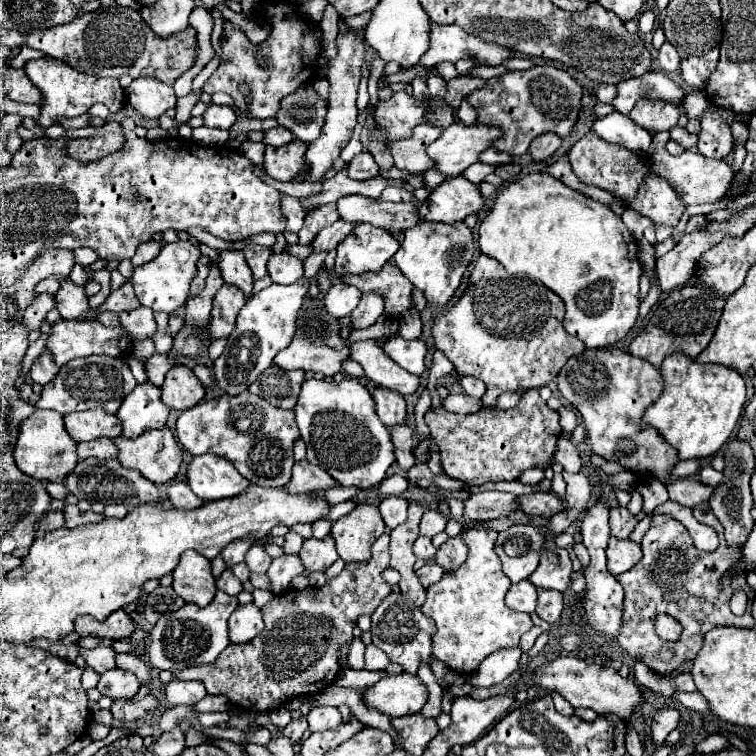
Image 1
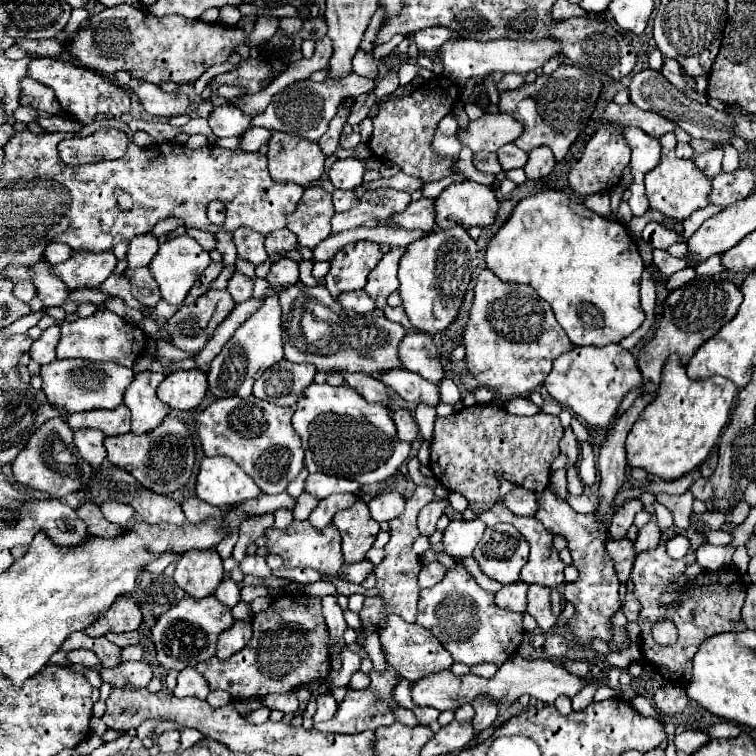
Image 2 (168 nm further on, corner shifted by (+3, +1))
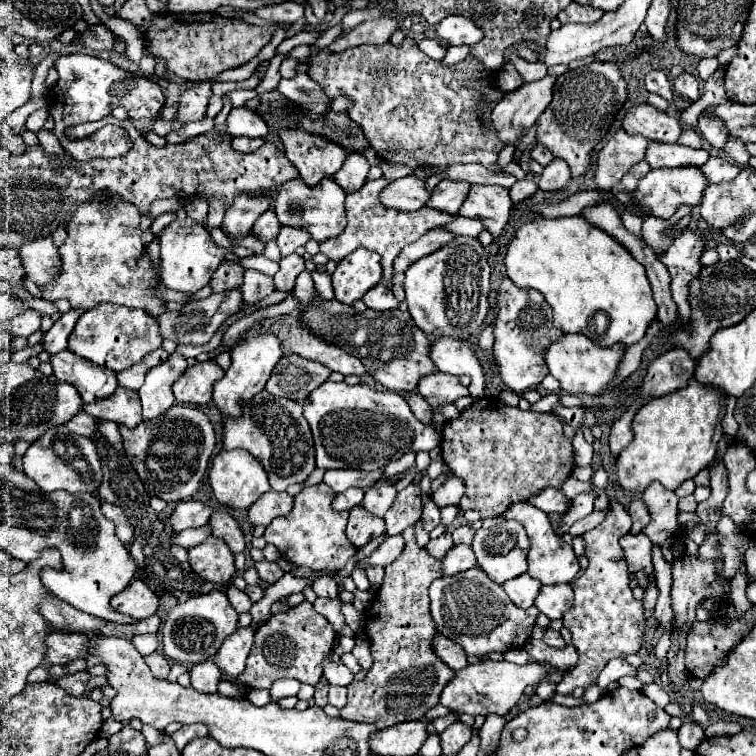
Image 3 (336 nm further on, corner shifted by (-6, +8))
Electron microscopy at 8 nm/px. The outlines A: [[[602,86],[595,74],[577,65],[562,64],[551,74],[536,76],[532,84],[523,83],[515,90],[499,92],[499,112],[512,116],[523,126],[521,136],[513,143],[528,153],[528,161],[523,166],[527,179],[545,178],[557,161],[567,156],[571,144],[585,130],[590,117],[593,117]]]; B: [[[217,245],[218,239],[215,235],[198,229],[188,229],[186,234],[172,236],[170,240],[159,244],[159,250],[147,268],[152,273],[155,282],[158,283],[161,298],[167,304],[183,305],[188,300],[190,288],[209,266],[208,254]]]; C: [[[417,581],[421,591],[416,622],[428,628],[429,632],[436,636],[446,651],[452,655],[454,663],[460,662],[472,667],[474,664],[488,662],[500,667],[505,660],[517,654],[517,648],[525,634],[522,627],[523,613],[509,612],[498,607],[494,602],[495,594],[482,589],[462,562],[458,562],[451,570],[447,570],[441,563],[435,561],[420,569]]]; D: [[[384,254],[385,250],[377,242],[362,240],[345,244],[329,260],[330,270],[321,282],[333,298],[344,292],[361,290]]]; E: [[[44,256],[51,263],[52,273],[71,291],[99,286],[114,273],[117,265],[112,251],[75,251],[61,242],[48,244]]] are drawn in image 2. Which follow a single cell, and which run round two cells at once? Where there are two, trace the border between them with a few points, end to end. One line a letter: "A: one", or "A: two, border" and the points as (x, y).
A: two, border (527, 152), (534, 147), (544, 145), (551, 150), (556, 161)
B: two, border (186, 233), (191, 235), (208, 252)
C: two, border (447, 570), (437, 583), (421, 589)
D: one
E: two, border (75, 251), (69, 258), (51, 265)

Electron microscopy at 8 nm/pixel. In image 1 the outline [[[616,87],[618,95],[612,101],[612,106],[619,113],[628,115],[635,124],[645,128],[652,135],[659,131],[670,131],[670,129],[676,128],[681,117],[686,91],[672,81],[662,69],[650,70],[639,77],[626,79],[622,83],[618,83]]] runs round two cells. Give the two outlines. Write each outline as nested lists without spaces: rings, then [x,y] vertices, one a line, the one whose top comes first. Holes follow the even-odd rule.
[[[662,69],[650,70],[639,77],[626,79],[616,87],[618,95],[612,101],[612,106],[619,113],[628,116],[638,101],[660,100],[666,104],[676,105],[676,108],[682,108],[686,96],[686,91],[672,81]]]
[[[642,100],[630,111],[629,117],[653,135],[676,128],[681,112],[682,108],[660,100]]]

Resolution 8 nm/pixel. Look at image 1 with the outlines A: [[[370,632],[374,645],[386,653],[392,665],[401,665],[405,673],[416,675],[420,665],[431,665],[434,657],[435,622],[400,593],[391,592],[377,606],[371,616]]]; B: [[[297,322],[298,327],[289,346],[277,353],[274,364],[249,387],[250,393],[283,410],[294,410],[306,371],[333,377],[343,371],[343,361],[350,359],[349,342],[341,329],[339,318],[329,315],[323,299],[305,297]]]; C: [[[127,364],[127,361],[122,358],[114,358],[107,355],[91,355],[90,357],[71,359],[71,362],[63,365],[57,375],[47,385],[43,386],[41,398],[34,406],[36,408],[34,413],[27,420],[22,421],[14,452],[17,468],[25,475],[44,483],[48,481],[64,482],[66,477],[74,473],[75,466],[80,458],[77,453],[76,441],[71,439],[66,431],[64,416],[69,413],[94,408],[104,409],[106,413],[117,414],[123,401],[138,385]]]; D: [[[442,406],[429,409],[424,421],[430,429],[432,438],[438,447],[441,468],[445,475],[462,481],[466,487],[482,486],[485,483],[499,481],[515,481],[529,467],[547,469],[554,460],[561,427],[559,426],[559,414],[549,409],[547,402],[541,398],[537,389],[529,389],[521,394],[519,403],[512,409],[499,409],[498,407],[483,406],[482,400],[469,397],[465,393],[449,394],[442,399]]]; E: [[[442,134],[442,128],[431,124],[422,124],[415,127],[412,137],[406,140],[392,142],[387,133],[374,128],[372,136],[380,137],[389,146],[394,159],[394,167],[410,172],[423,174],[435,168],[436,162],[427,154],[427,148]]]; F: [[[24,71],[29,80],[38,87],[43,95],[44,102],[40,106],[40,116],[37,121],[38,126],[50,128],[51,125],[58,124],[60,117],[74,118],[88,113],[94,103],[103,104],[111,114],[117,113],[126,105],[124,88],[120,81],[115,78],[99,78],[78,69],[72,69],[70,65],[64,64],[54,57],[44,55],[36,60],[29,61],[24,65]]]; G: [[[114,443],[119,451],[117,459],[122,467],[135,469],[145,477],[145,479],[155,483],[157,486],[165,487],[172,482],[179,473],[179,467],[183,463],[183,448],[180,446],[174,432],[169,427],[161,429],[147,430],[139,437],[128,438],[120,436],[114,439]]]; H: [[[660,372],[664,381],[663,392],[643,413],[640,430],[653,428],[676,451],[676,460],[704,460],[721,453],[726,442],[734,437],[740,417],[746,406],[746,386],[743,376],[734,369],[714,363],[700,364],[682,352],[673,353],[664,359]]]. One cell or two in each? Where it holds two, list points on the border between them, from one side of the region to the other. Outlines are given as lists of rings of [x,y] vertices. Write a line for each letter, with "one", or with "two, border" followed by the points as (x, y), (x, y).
A: one
B: two, border (274, 364), (276, 363), (286, 369), (301, 368), (305, 371)
C: two, border (36, 409), (54, 410), (63, 416)
D: two, border (441, 406), (456, 414), (467, 414), (483, 406)
E: one
F: one
G: one
H: one

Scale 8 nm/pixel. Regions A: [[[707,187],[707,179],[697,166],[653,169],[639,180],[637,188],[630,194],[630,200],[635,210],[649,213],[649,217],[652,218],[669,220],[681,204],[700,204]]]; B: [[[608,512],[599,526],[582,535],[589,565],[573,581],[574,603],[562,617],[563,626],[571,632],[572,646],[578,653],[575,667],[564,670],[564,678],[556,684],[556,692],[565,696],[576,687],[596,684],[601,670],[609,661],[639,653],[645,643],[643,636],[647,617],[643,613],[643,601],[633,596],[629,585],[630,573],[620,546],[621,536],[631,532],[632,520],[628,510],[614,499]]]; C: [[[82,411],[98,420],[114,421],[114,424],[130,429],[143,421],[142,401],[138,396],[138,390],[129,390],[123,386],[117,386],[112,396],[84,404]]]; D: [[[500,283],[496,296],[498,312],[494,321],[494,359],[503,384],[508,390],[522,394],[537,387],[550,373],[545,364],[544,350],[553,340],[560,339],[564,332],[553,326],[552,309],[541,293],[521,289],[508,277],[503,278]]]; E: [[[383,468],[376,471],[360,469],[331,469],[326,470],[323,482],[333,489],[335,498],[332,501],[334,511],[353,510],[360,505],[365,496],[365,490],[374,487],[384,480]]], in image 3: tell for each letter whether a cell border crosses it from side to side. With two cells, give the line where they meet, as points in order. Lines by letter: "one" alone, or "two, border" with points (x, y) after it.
A: one
B: one
C: one
D: one
E: two, border (364, 490), (360, 487), (349, 487), (343, 492), (335, 494)

